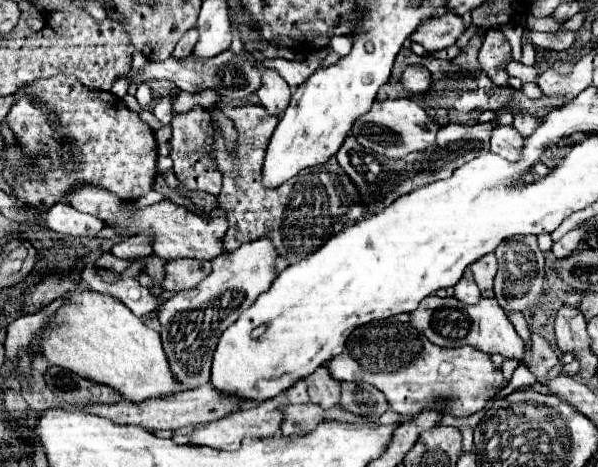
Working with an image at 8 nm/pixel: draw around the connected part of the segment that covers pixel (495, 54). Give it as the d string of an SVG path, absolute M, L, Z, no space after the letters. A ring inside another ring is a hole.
M496 28L488 30L488 36L484 38L478 60L482 64L482 70L490 76L494 84L506 84L510 78L506 68L502 68L502 60L506 60L506 56L512 56L512 48L506 36Z

